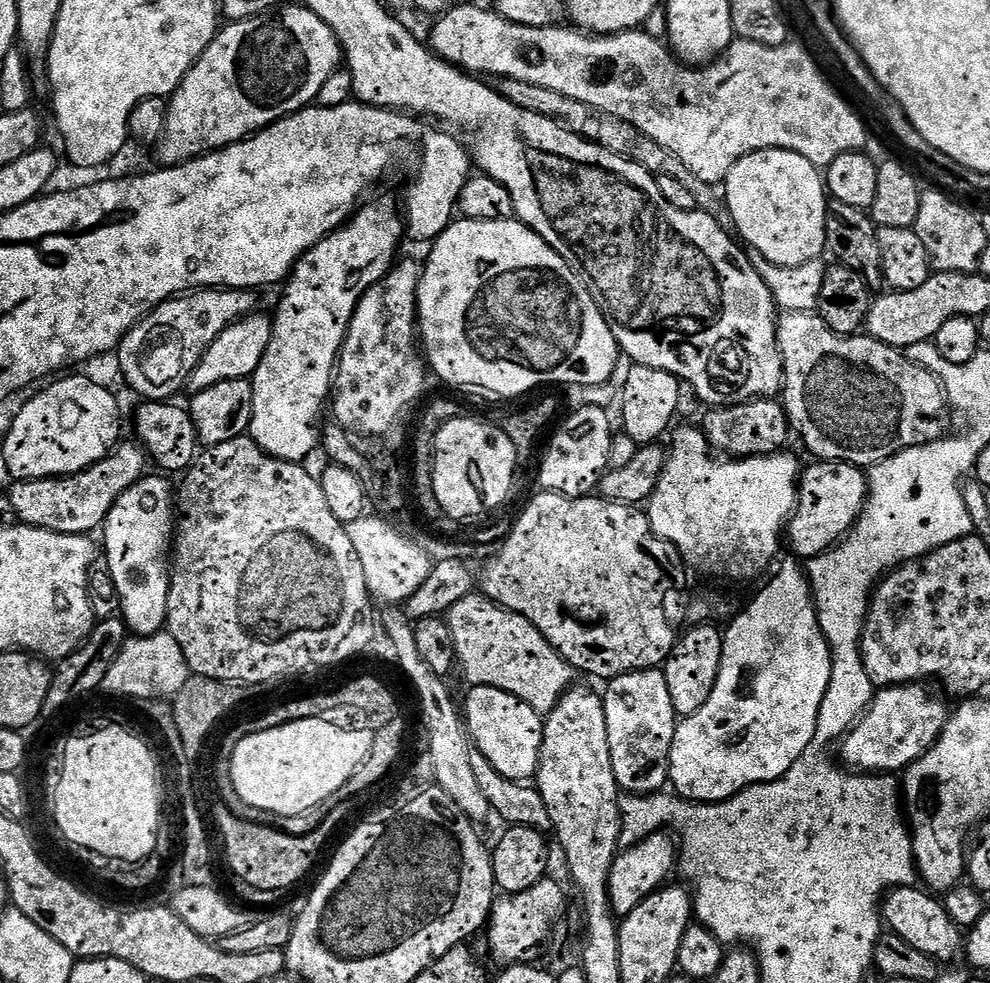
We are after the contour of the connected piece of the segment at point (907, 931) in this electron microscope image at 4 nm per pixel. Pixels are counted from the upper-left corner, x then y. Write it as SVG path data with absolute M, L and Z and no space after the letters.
M923 887L893 888L883 897L882 920L887 927L888 924L892 927L889 928L891 935L902 938L902 942L910 942L914 950L930 954L930 958L934 958L941 965L952 964L959 956L961 959L965 951L966 936L962 928L947 913L945 905L931 891Z

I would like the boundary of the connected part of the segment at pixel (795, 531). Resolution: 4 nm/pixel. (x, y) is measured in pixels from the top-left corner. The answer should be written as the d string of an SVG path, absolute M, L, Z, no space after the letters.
M812 462L800 474L798 503L786 529L786 540L792 543L801 561L821 556L835 548L864 512L868 503L868 478L863 467L839 462Z

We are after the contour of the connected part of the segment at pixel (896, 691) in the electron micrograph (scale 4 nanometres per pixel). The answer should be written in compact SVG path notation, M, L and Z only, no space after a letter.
M917 682L879 689L873 695L868 711L839 745L839 759L849 769L864 774L900 774L918 762L918 758L938 742L950 717L950 708L928 688L931 687Z

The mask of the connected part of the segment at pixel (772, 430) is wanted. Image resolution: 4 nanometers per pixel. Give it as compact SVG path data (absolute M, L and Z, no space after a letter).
M776 398L749 400L746 404L731 404L728 408L712 408L709 413L708 417L703 417L702 431L713 449L728 458L770 456L781 451L790 437L788 415L783 403Z

